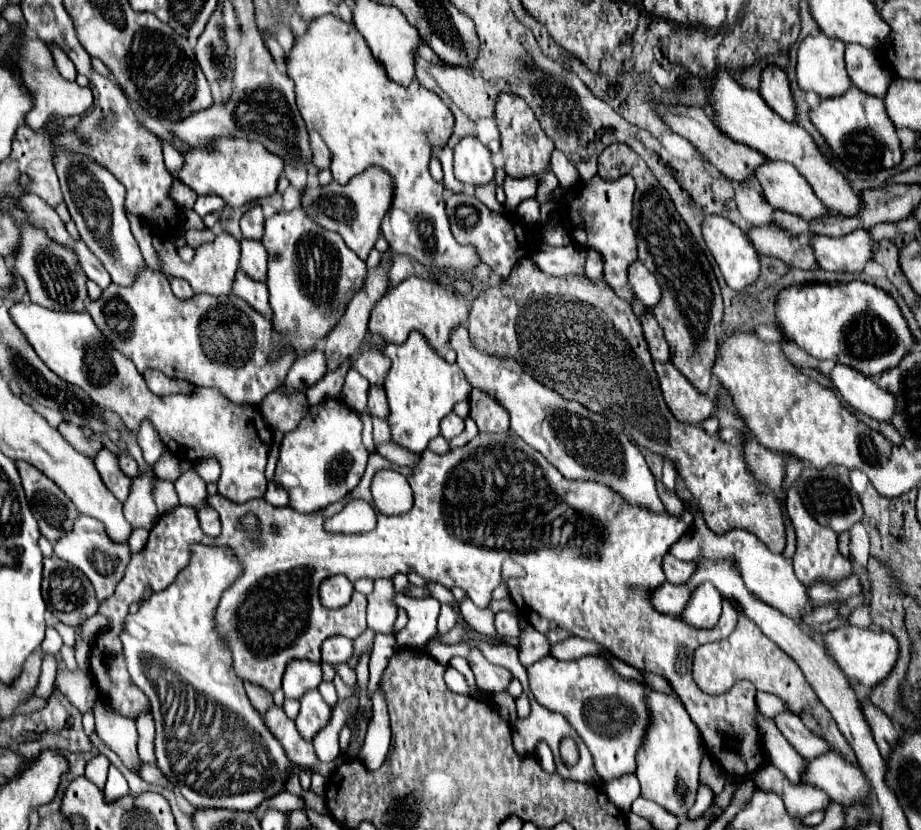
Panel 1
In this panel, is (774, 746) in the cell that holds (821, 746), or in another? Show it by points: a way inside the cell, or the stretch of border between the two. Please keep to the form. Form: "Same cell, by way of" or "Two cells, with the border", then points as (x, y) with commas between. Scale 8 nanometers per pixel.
Two cells, with the border (773, 719), (776, 727), (779, 728), (781, 734), (788, 740), (788, 743), (804, 759), (809, 761)

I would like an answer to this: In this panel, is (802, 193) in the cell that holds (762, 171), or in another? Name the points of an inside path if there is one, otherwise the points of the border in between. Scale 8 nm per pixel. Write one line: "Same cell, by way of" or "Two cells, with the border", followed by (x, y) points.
Same cell, by way of (783, 178)

